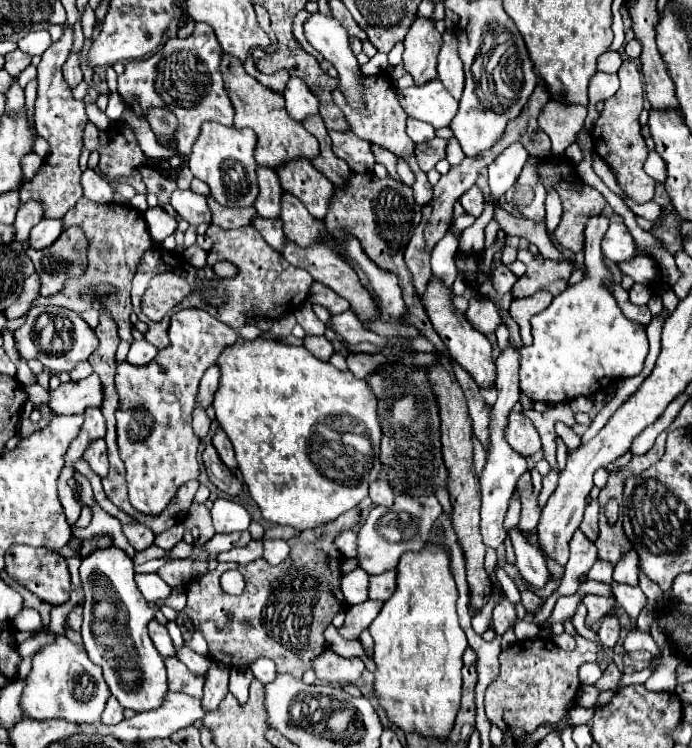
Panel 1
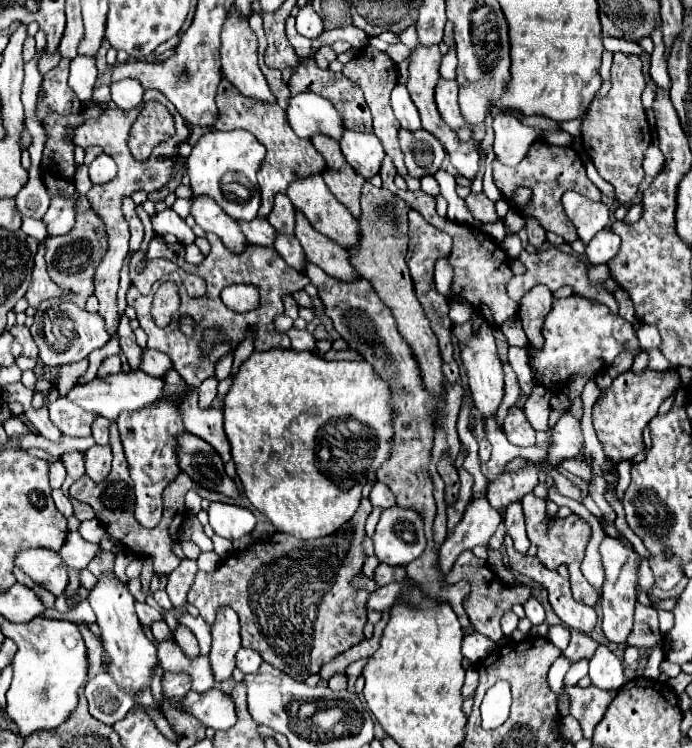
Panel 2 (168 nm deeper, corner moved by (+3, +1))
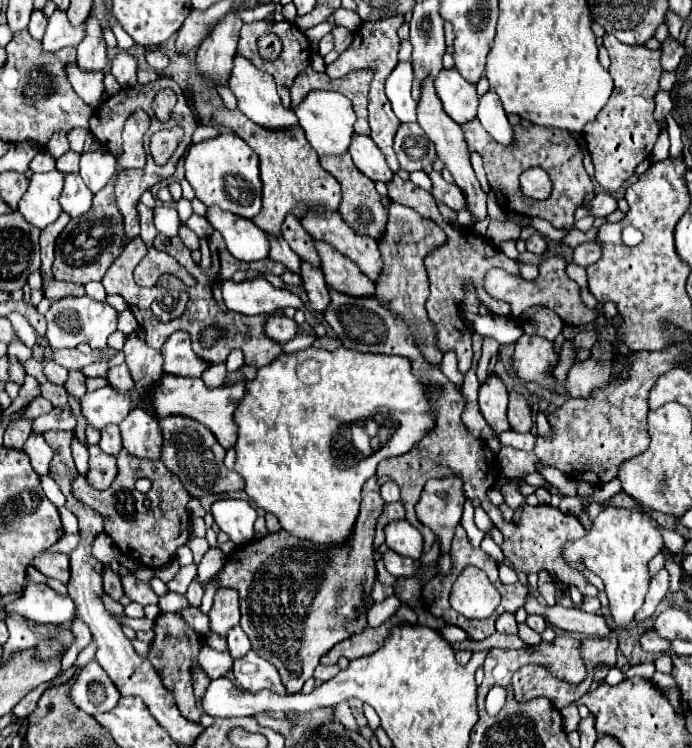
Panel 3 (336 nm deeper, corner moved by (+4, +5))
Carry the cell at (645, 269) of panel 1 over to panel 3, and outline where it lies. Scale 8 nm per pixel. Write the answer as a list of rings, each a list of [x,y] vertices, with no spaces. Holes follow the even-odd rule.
[[[572,262],[566,266],[566,274],[570,280],[574,280],[580,288],[588,288],[588,280],[586,280],[586,270],[580,266],[574,266]]]

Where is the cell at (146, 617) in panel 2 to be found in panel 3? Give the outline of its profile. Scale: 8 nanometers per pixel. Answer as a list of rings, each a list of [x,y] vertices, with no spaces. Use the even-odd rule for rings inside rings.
[[[124,574],[124,576],[122,576],[122,586],[124,586],[126,596],[128,596],[132,602],[138,602],[138,604],[142,604],[142,606],[158,604],[158,596],[156,596],[154,590],[150,588],[150,584],[138,580],[134,574]]]

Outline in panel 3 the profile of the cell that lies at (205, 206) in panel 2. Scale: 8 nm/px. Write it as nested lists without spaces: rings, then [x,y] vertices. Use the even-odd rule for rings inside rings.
[[[218,206],[208,208],[208,222],[218,230],[226,244],[228,250],[234,258],[242,262],[254,262],[254,260],[264,260],[270,254],[270,242],[268,236],[254,226],[252,220],[238,218],[236,214],[226,214],[218,210]]]

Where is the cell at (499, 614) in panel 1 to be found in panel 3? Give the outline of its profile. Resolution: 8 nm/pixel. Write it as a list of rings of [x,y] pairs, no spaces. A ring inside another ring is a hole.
[[[502,614],[498,620],[496,620],[496,630],[502,632],[502,634],[516,634],[518,632],[518,624],[514,620],[514,614]]]

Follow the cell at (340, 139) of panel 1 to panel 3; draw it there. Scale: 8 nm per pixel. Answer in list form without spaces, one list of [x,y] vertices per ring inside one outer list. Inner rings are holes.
[[[354,136],[352,146],[350,146],[352,160],[356,168],[366,174],[370,180],[380,180],[380,182],[390,182],[394,172],[388,168],[384,154],[378,150],[374,140],[370,136]]]

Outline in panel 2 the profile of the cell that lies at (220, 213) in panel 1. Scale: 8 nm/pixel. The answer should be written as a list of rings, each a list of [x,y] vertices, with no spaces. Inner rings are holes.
[[[255,218],[251,222],[239,222],[239,228],[243,230],[245,238],[257,246],[273,246],[275,228],[267,222],[267,218]]]

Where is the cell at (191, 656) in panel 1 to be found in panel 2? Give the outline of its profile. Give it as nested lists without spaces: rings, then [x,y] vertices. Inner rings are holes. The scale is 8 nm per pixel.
[[[159,620],[159,622],[153,622],[153,626],[151,626],[151,632],[153,632],[153,636],[155,636],[155,640],[157,642],[175,642],[175,636],[173,636],[173,630],[163,622],[163,620]]]

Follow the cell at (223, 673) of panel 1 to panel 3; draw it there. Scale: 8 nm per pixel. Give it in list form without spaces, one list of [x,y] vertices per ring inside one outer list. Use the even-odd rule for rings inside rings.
[[[220,588],[214,596],[214,606],[210,610],[210,628],[226,636],[228,630],[238,624],[240,624],[238,592],[234,588]]]

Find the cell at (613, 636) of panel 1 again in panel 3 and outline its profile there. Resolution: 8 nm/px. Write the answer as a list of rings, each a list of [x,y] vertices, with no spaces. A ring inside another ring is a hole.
[[[604,504],[600,514],[596,516],[590,532],[584,538],[578,538],[574,542],[566,542],[562,546],[562,558],[572,570],[584,572],[590,570],[606,586],[606,594],[610,600],[610,612],[616,624],[628,624],[634,620],[634,614],[642,608],[644,596],[648,592],[650,572],[648,562],[664,548],[662,532],[658,530],[658,524],[654,518],[650,518],[648,510],[640,508],[616,508],[610,504]]]

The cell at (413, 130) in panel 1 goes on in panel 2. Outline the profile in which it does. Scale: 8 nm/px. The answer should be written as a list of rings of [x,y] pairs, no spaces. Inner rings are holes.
[[[397,84],[395,90],[391,92],[391,106],[393,106],[395,118],[399,120],[401,128],[405,128],[405,130],[419,130],[421,128],[419,110],[415,110],[415,104],[403,84]]]

